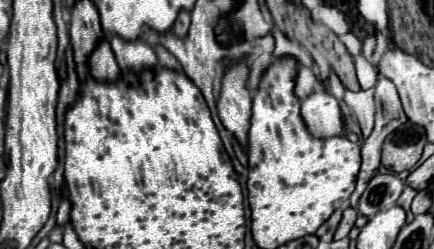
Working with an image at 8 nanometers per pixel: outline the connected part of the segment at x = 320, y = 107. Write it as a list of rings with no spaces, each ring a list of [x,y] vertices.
[[[317,89],[301,103],[301,117],[313,137],[329,139],[343,133],[339,101],[329,91]]]

